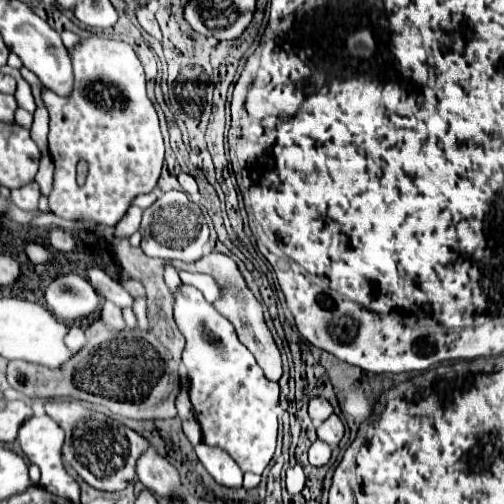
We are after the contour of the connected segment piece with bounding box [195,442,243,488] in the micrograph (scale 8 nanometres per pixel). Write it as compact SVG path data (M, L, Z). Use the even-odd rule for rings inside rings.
M203 442L195 446L195 450L201 464L219 484L229 486L229 488L239 488L243 484L243 472L235 464L235 460L227 456L227 452L223 452L221 448L207 448Z

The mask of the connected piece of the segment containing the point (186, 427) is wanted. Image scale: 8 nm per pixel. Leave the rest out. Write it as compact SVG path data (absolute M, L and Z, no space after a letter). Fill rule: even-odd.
M183 422L183 432L193 446L203 440L203 434L201 434L201 428L199 428L197 422Z

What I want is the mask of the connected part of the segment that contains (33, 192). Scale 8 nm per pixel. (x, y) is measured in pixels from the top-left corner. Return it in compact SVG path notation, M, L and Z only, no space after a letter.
M31 182L31 184L27 184L27 186L21 186L21 188L11 190L11 200L13 200L21 210L27 210L27 212L37 210L39 196L41 196L41 194L39 194L37 182Z

